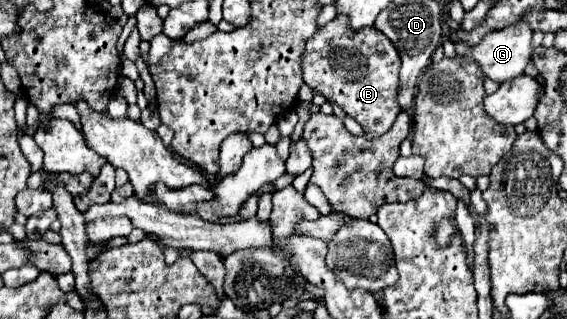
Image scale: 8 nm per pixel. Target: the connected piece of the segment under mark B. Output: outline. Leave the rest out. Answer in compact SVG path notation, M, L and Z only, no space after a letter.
M335 17L323 29L315 31L315 35L307 41L307 49L303 53L303 81L327 101L335 101L349 117L353 117L365 131L367 139L375 139L391 129L395 117L401 113L395 95L399 87L399 53L391 45L391 41L377 31L375 27L365 27L361 31L351 31L345 17Z

